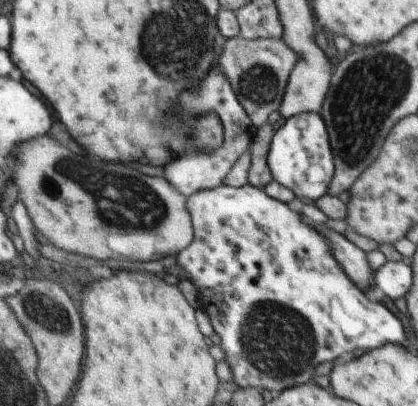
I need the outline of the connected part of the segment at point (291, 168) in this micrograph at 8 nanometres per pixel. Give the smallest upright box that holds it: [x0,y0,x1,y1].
[268,113,335,201]

